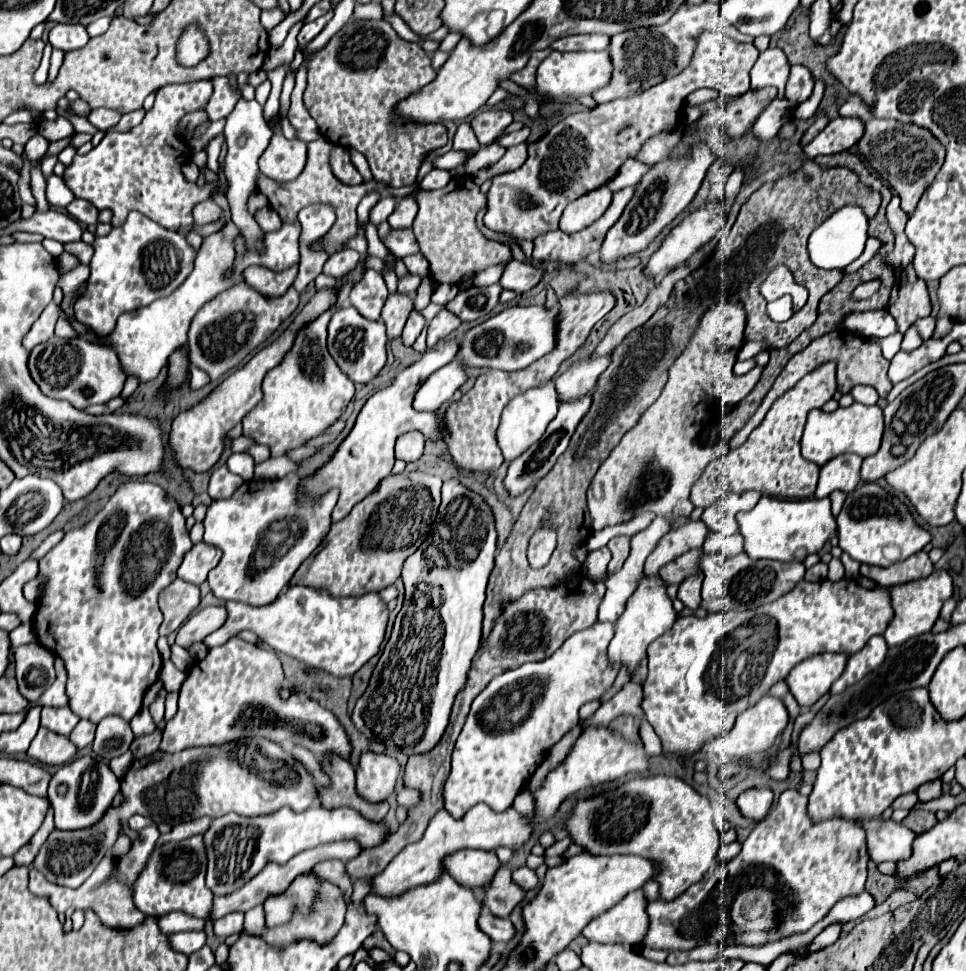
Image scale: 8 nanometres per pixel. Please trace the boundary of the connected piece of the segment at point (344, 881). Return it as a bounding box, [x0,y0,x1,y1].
[313,859,353,902]

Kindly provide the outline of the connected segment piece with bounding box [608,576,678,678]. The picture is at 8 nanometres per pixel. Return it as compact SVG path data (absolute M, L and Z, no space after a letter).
M642 576L636 592L626 602L624 614L616 622L616 634L608 646L608 660L612 660L612 664L618 664L620 668L626 668L632 678L640 662L646 658L648 644L660 638L664 632L668 632L668 628L672 628L676 618L678 618L678 612L674 610L672 600L666 594L666 584L660 578Z

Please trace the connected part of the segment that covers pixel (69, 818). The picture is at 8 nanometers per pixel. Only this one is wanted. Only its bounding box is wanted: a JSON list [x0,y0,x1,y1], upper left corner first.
[48,756,120,830]

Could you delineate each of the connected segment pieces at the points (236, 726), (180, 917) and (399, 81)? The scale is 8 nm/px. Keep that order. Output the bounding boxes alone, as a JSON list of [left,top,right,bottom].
[[160,636,350,758],[160,912,204,934],[304,20,448,188]]

